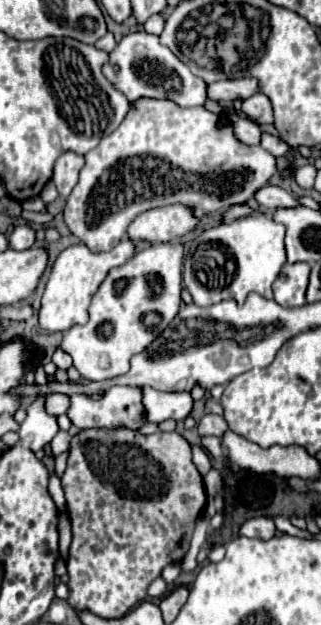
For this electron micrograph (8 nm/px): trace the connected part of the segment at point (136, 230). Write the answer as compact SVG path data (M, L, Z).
M177 203L177 205L157 207L137 215L131 221L127 235L133 241L165 243L187 235L191 229L195 229L197 223L199 219L193 217L193 211Z

